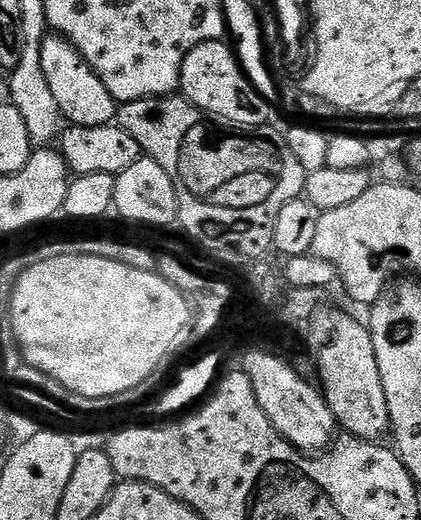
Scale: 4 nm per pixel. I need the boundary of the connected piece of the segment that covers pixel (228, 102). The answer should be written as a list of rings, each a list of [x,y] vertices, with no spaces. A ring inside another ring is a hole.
[[[224,41],[203,43],[189,53],[182,65],[180,78],[183,98],[193,103],[199,111],[205,111],[207,115],[224,125],[249,129],[269,126],[276,115],[275,109],[245,75],[235,50],[226,44]]]

